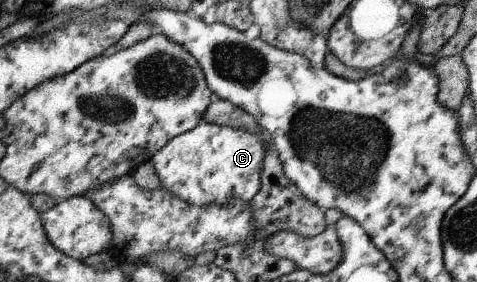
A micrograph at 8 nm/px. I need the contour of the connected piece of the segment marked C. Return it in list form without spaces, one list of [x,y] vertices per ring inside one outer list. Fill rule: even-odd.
[[[201,122],[152,157],[160,187],[194,206],[227,204],[232,196],[251,201],[262,188],[265,138],[229,126]]]

